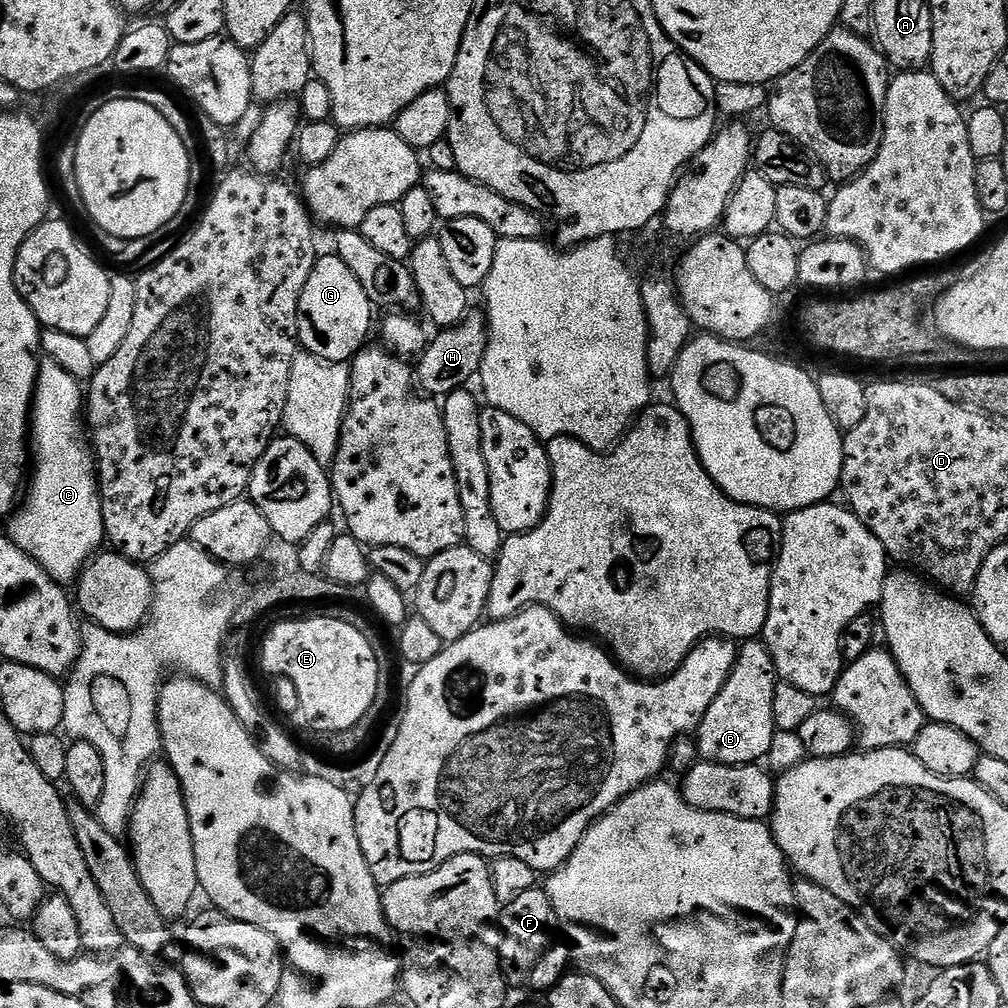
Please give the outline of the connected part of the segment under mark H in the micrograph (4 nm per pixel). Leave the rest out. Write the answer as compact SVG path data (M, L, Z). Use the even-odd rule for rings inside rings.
M469 311L461 324L437 331L428 341L427 348L420 353L414 368L414 380L421 393L432 398L443 398L452 392L461 391L477 379L482 358L488 345L488 318L483 311Z

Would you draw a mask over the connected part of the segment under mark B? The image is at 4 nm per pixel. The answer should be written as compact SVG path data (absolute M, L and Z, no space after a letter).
M753 638L747 642L739 645L736 653L736 669L730 674L730 678L726 682L726 686L722 686L722 690L718 690L718 698L714 698L714 702L710 702L710 710L706 710L706 714L702 718L699 728L694 733L694 739L696 739L696 748L700 751L698 754L700 760L709 760L715 764L755 764L763 761L768 755L770 750L770 742L774 742L774 734L776 733L776 727L774 726L774 690L778 683L778 677L776 674L776 667L772 661L772 655L770 650L759 639Z

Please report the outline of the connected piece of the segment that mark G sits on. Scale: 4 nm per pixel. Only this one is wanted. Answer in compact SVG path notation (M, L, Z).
M334 254L321 255L310 278L306 278L306 286L298 302L299 347L318 358L348 364L369 343L372 311L372 300L366 290L362 290L362 282L354 278L350 266Z

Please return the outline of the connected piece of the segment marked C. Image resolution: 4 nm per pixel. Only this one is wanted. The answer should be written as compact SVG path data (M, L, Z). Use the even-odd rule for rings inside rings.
M41 359L30 413L30 460L34 467L26 484L26 495L11 517L10 535L14 543L26 554L33 556L46 570L46 574L50 574L61 586L68 586L68 583L71 585L79 577L85 564L101 551L106 540L96 453L82 415L85 408L86 396L81 381L75 380L66 369L58 366L58 362Z

